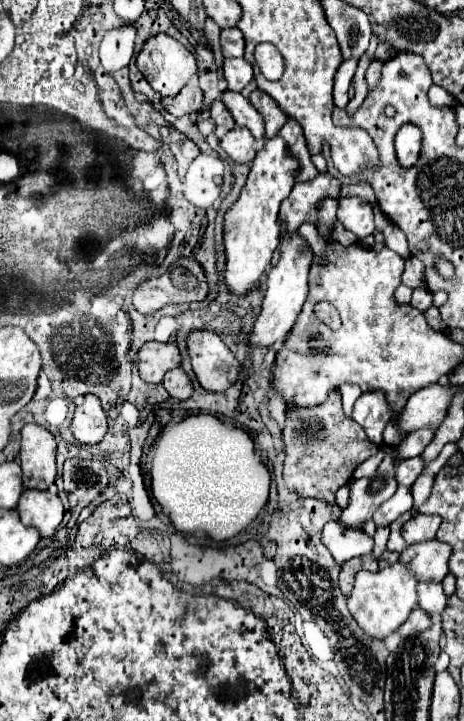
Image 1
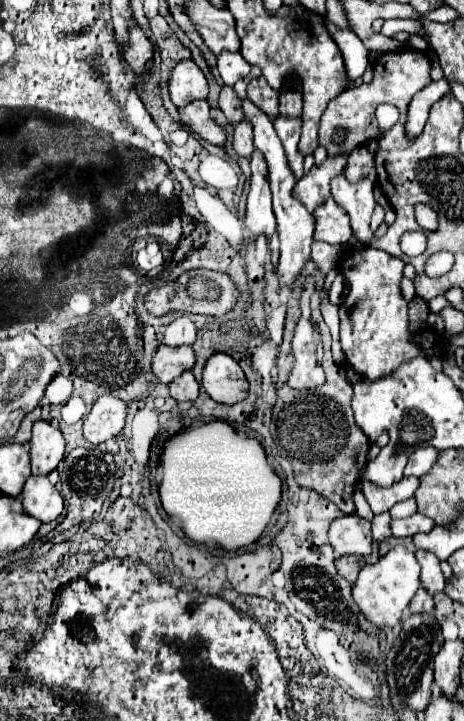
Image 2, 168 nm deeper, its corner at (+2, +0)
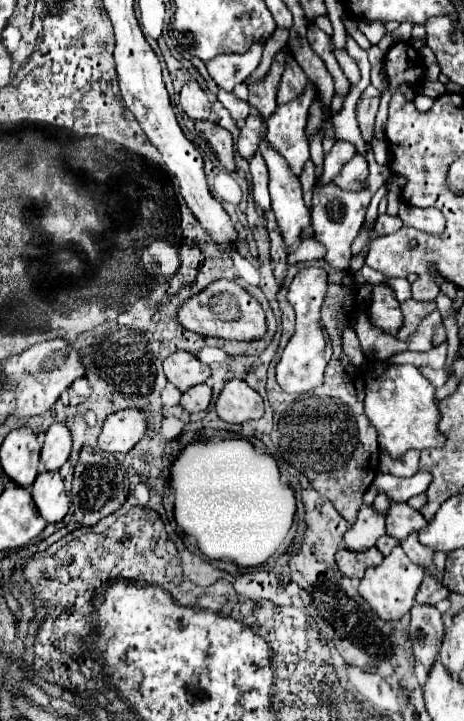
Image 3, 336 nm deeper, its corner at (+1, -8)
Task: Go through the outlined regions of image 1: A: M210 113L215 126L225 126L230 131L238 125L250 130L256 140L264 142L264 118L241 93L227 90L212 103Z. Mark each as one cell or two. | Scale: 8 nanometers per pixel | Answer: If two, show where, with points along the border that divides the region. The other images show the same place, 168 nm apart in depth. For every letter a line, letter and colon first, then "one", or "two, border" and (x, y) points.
A: two, border (221, 98), (221, 101), (237, 124)

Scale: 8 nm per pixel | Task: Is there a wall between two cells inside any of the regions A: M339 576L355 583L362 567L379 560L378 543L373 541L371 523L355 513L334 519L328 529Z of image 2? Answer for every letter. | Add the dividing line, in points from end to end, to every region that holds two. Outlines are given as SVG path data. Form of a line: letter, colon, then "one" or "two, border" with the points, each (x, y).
A: two, border (374, 542), (367, 555), (344, 554), (335, 559)

